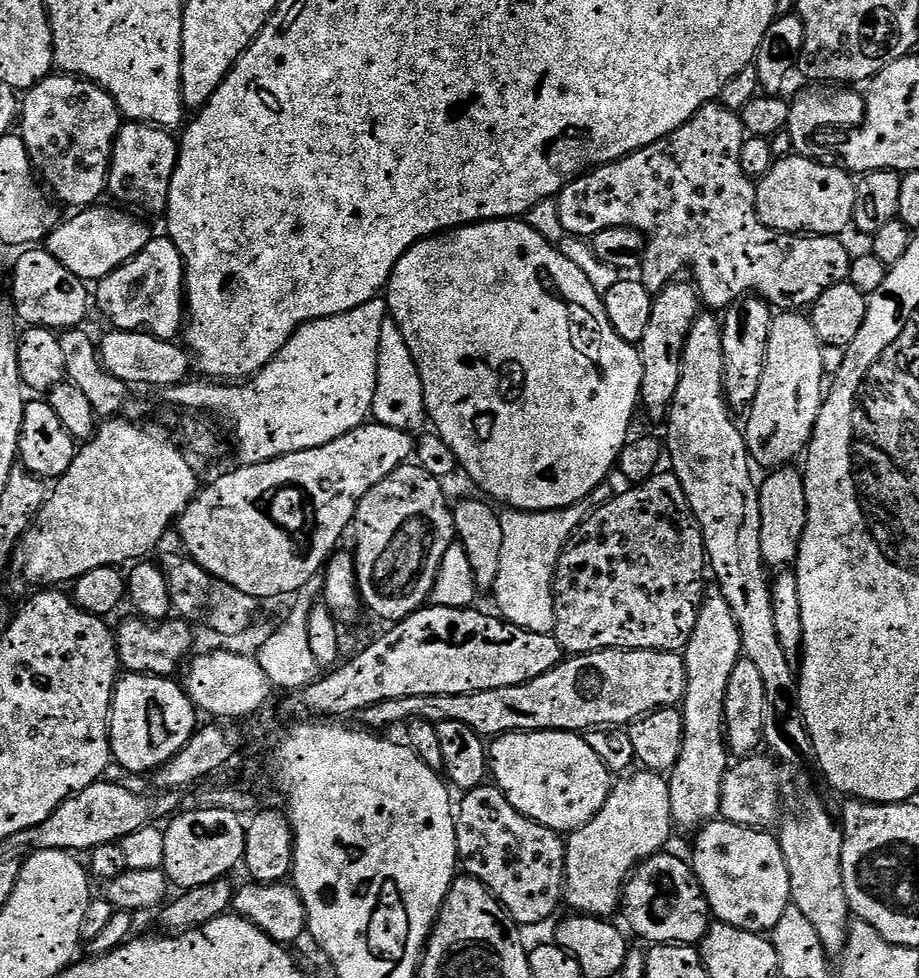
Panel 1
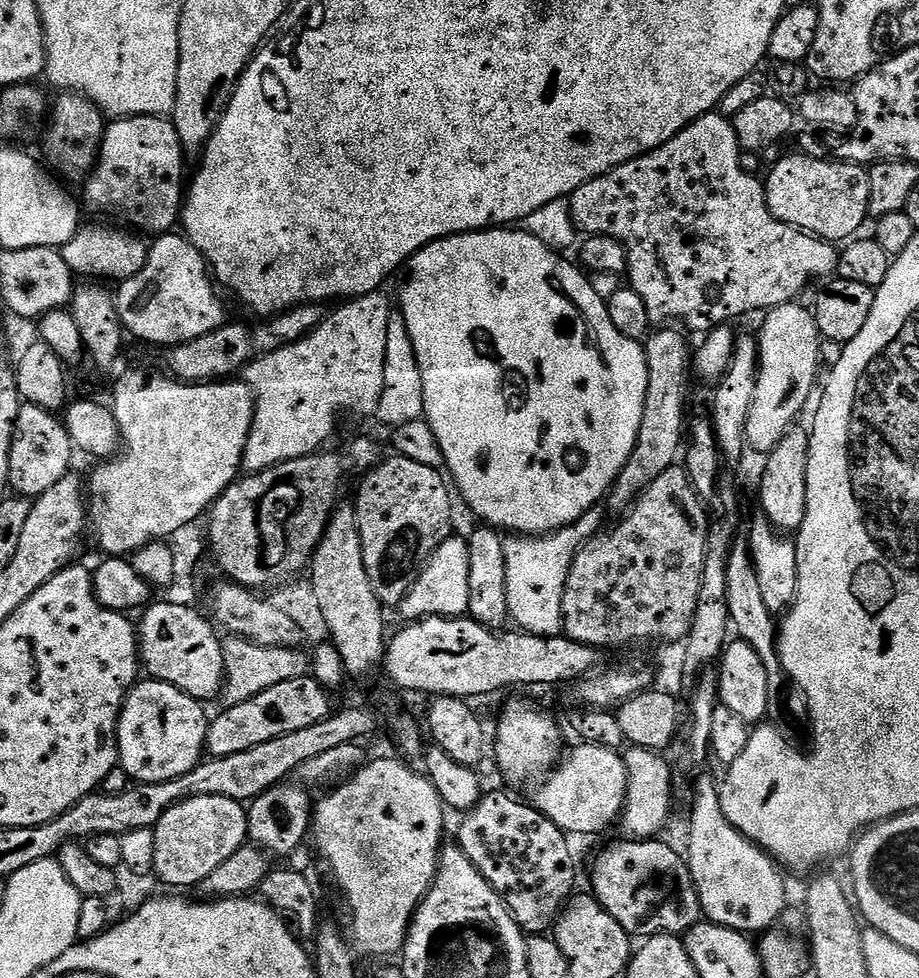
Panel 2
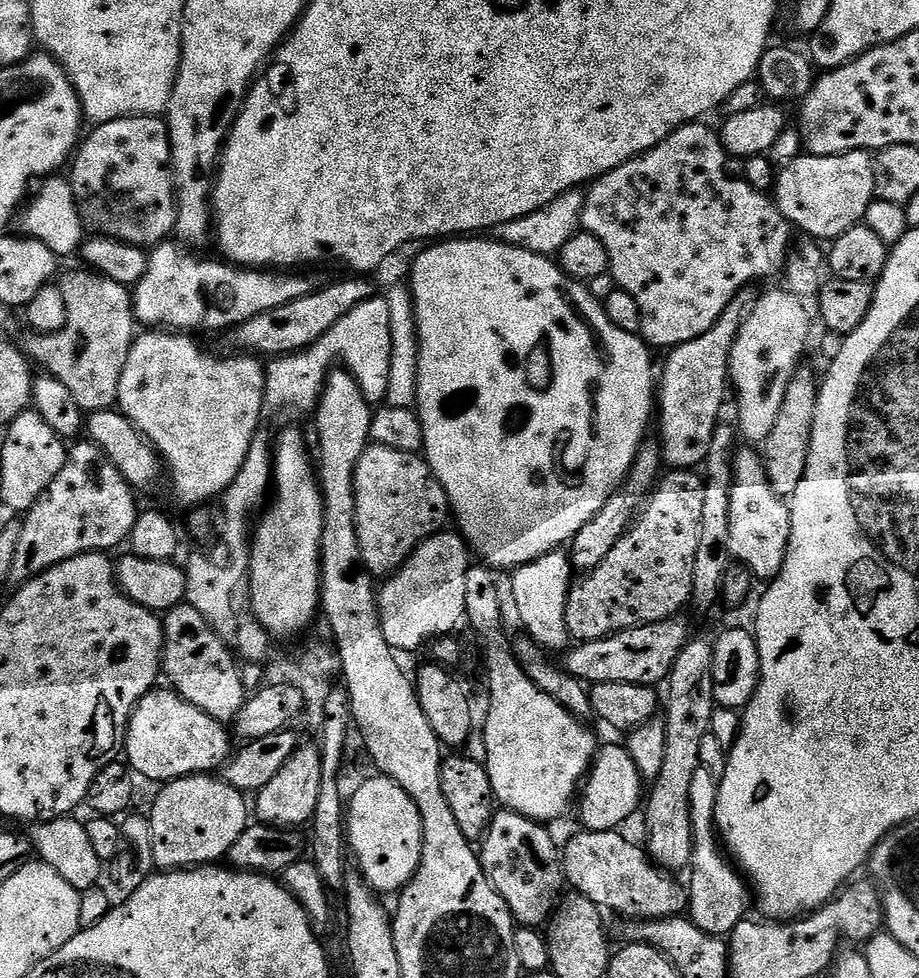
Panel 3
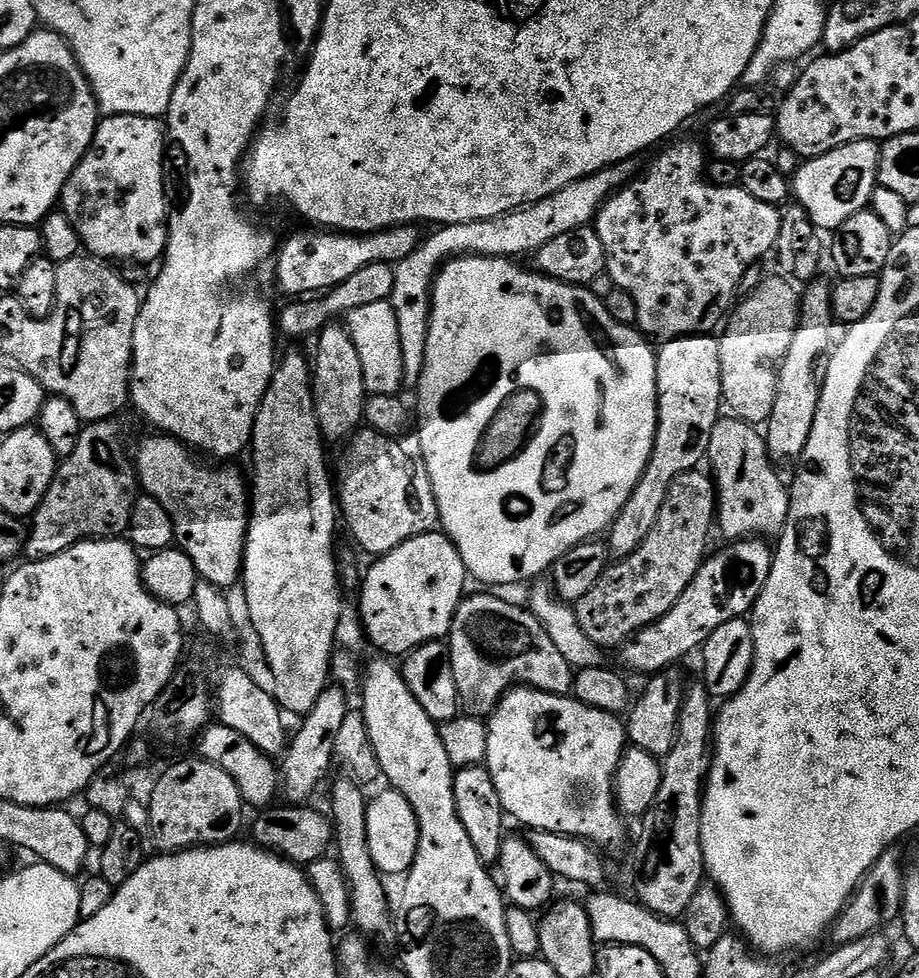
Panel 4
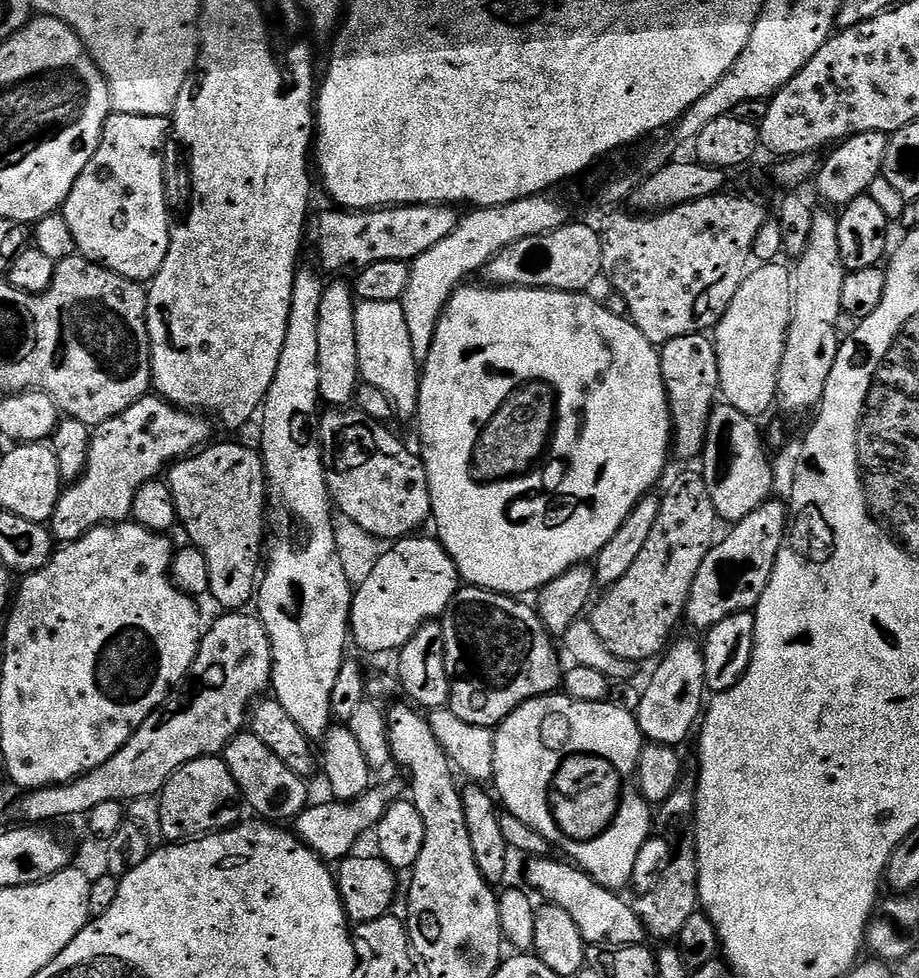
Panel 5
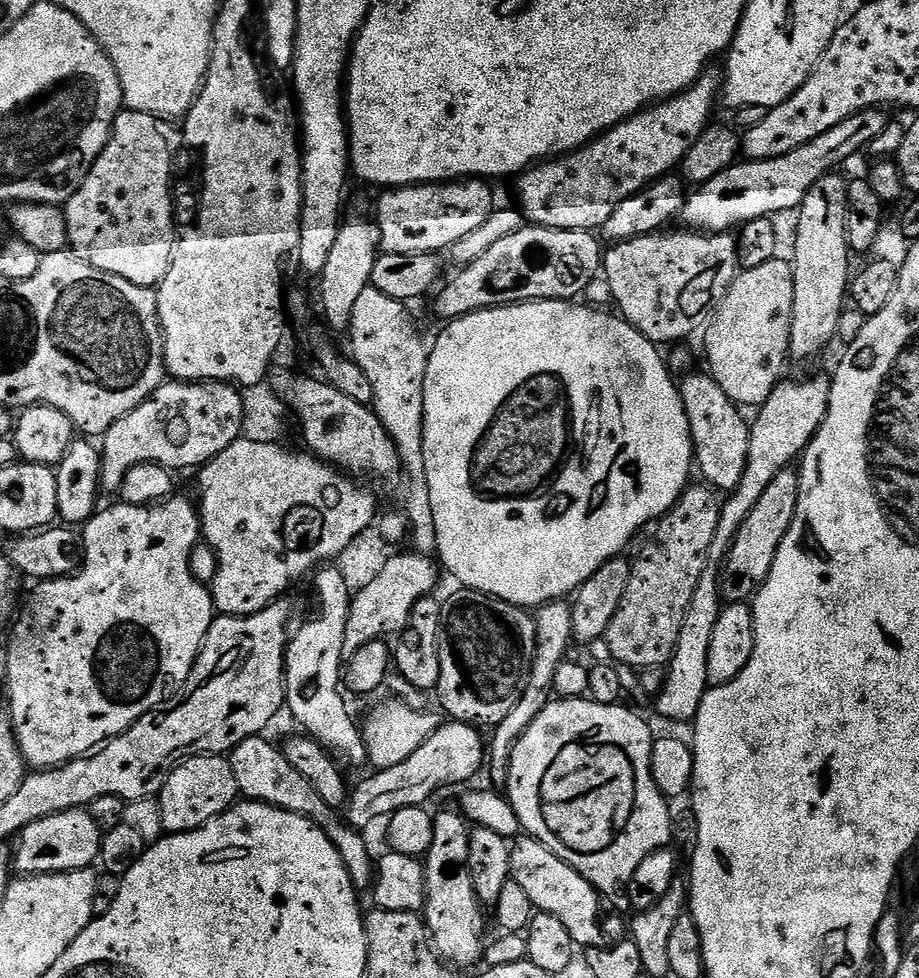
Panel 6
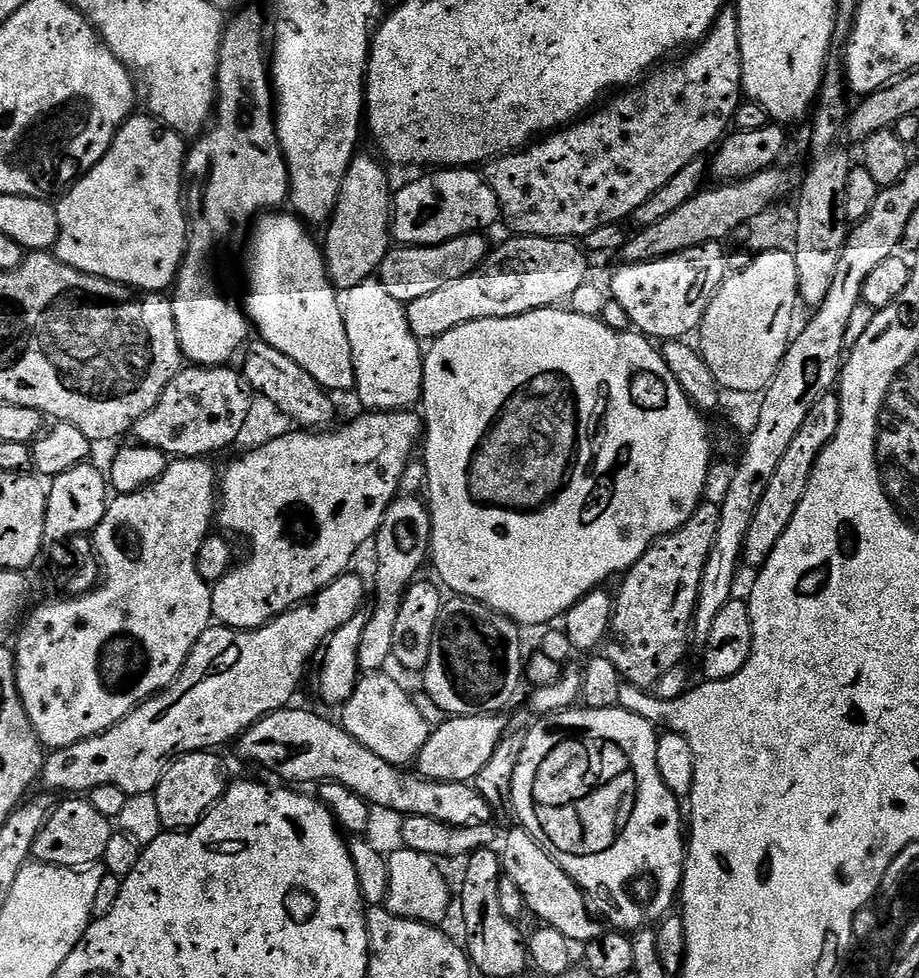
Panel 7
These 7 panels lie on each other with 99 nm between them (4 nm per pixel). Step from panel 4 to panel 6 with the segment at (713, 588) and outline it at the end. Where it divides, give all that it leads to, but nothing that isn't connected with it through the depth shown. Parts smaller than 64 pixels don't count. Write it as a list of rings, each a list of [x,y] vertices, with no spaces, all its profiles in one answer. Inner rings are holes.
[[[783,468],[766,486],[762,498],[750,514],[746,514],[746,522],[738,530],[732,547],[728,549],[728,555],[719,569],[720,594],[728,604],[742,604],[751,601],[756,593],[766,582],[770,570],[774,566],[774,558],[778,554],[778,548],[782,546],[782,540],[790,530],[794,522],[794,514],[798,506],[798,490],[800,489],[800,477],[792,468]]]

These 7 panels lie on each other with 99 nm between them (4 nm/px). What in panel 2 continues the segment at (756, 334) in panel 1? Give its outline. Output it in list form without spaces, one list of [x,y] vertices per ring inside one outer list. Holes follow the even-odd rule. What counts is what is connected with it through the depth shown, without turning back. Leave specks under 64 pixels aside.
[[[739,335],[736,340],[731,364],[726,373],[719,379],[712,404],[710,423],[715,430],[717,447],[721,459],[728,467],[736,465],[747,451],[745,438],[746,419],[749,418],[750,405],[753,402],[754,386],[757,385],[759,368],[759,341],[755,335]]]

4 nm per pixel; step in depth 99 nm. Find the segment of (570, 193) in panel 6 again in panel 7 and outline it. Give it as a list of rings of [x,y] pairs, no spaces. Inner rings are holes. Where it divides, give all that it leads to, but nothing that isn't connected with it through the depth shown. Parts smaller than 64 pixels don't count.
[[[725,7],[716,26],[688,54],[677,64],[665,63],[649,71],[642,82],[613,95],[603,106],[567,128],[529,143],[526,150],[495,157],[487,165],[486,179],[500,199],[503,219],[508,219],[521,236],[545,236],[551,240],[583,238],[598,230],[598,226],[627,221],[682,166],[711,153],[729,135],[742,103],[744,83],[737,9]]]

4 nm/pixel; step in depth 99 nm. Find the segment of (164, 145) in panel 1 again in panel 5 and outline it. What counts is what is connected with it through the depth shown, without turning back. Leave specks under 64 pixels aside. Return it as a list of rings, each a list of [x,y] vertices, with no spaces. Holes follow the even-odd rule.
[[[121,112],[109,116],[102,134],[102,142],[98,146],[94,158],[90,158],[90,166],[86,166],[86,170],[82,170],[78,182],[74,182],[74,190],[70,190],[62,209],[66,226],[70,226],[70,234],[74,234],[77,253],[86,260],[92,260],[112,272],[117,272],[120,276],[125,276],[127,280],[151,282],[158,274],[158,270],[162,270],[162,262],[166,262],[166,254],[173,230],[173,225],[168,224],[168,196],[164,193],[164,135],[167,137],[169,132],[169,121],[162,116],[139,116],[138,114],[122,114]]]

